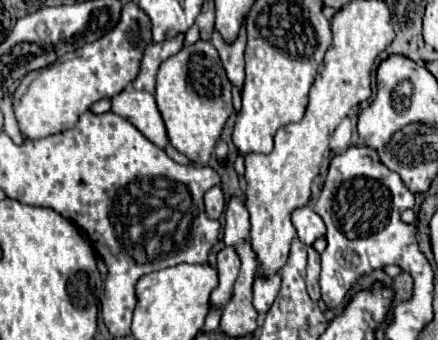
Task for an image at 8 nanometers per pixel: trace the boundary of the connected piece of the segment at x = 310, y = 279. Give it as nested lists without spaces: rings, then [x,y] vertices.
[[[308,246],[308,268],[306,268],[306,288],[314,302],[320,300],[320,286],[318,286],[318,274],[320,274],[320,254]]]

